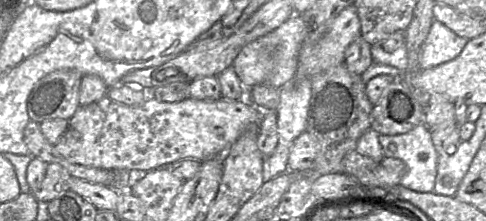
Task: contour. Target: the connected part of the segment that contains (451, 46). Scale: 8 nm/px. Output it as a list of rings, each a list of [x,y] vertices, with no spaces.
[[[434,19],[422,47],[418,68],[432,68],[455,59],[468,41]]]

